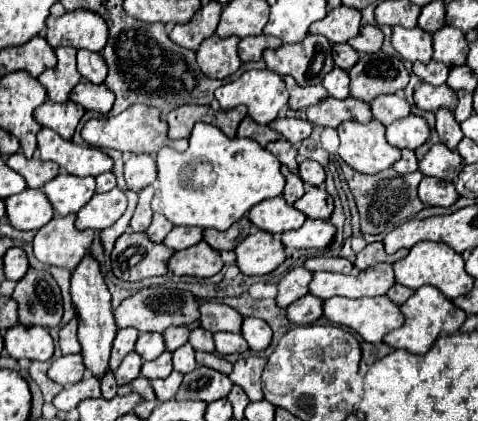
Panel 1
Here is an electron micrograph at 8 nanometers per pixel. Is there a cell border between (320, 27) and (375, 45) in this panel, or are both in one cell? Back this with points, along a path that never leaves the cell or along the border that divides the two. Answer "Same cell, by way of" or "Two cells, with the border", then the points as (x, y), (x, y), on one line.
Two cells, with the border (348, 43), (349, 40), (352, 40), (353, 38), (357, 37), (357, 34), (359, 33), (359, 30), (362, 27)

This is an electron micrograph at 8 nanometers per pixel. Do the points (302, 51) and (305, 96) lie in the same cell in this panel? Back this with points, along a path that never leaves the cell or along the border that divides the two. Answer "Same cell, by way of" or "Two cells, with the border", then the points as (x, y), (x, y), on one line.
Two cells, with the border (284, 77), (288, 75), (293, 76), (293, 78), (297, 81), (297, 84), (299, 84), (299, 86), (322, 85)

